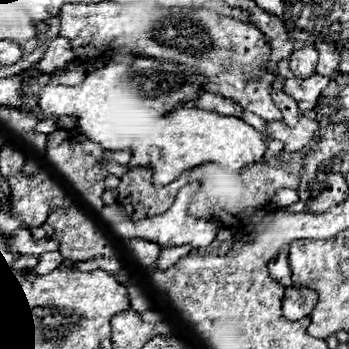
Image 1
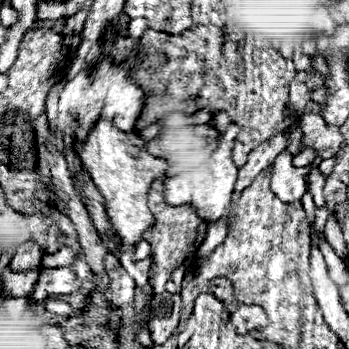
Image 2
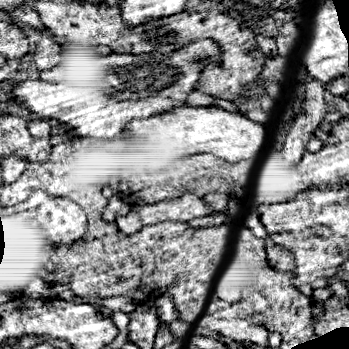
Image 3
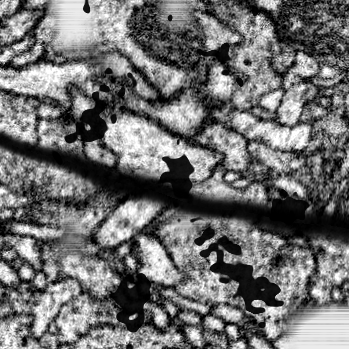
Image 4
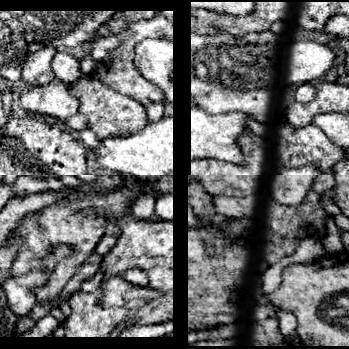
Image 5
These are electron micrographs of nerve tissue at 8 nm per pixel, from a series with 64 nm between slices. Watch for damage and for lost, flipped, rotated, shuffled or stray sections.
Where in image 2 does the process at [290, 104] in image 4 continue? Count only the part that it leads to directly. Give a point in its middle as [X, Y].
[50, 281]

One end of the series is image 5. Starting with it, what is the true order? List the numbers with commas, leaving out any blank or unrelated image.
5, 3, 1, 2, 4

